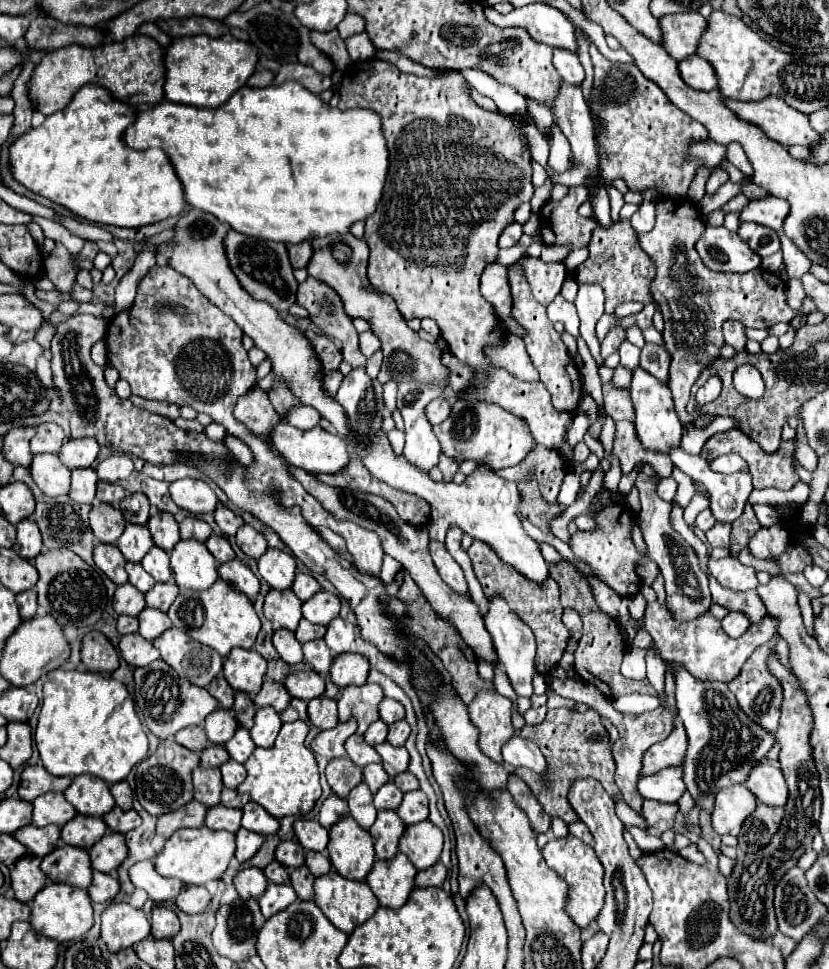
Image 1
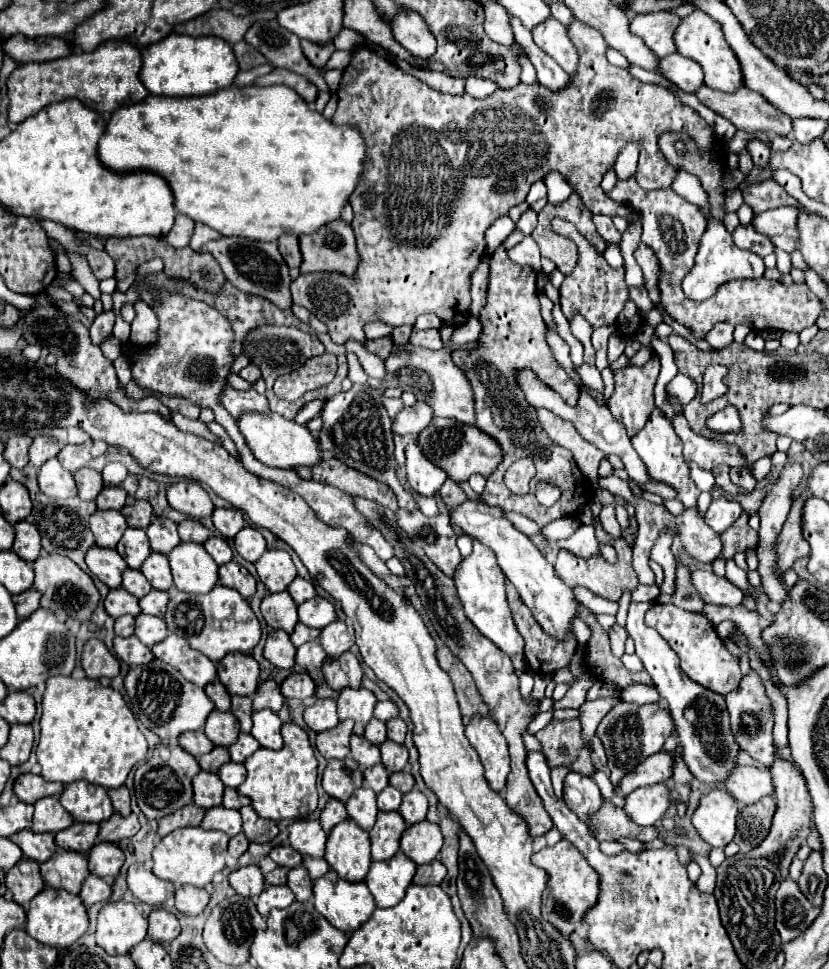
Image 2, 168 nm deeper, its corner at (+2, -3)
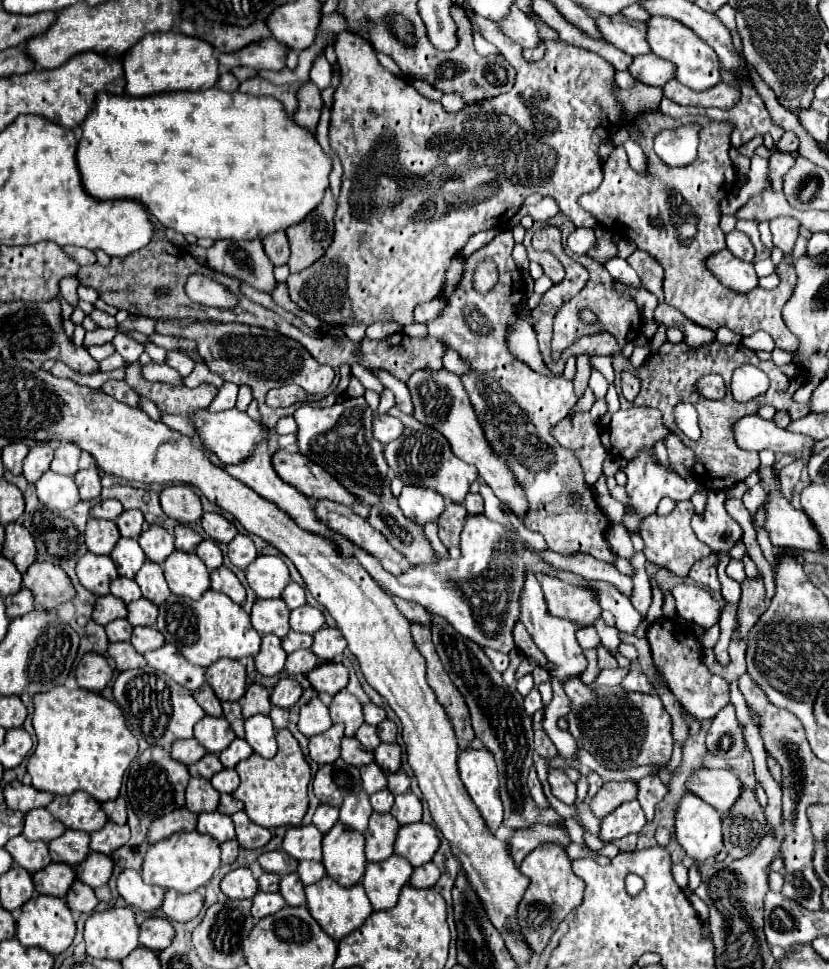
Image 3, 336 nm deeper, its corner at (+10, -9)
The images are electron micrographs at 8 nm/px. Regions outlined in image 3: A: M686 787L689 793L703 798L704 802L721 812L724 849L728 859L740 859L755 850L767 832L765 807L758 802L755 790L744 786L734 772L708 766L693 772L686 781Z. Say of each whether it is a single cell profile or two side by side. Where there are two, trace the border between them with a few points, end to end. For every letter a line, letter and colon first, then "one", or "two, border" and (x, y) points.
A: two, border (745, 786), (735, 803), (722, 816)

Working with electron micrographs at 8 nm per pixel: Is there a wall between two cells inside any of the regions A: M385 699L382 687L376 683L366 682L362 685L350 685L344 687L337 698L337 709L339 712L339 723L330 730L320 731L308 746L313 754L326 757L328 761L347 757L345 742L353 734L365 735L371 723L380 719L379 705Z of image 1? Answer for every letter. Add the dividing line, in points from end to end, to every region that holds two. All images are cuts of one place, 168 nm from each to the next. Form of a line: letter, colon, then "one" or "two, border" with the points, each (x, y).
A: two, border (339, 722), (352, 718), (356, 722), (355, 733)

